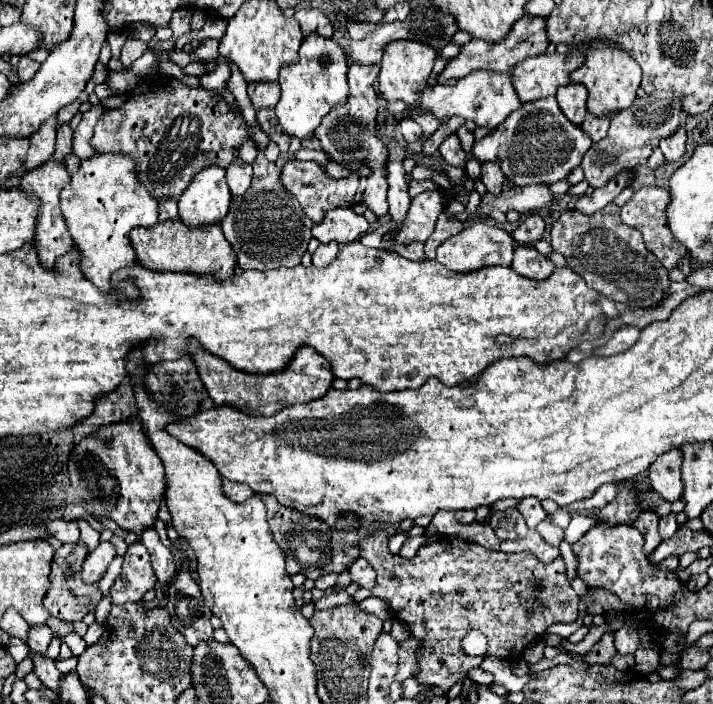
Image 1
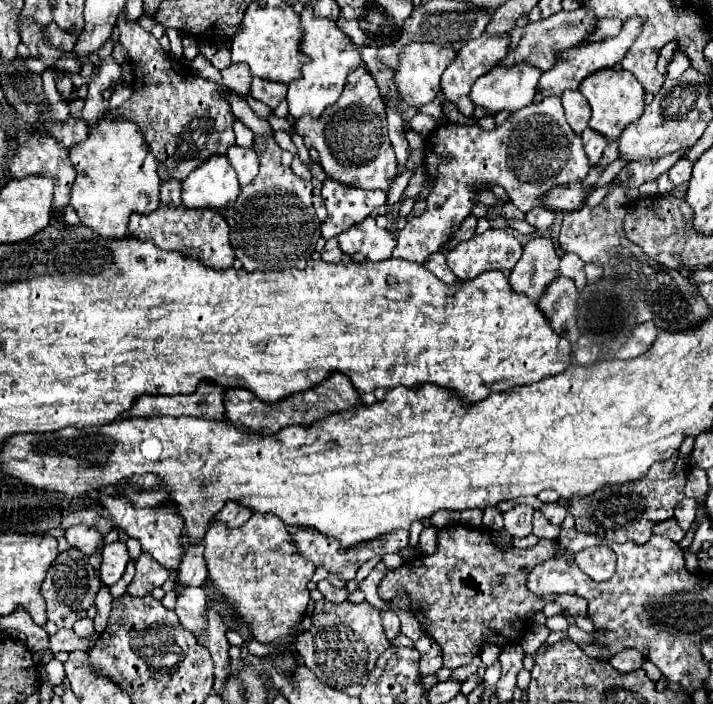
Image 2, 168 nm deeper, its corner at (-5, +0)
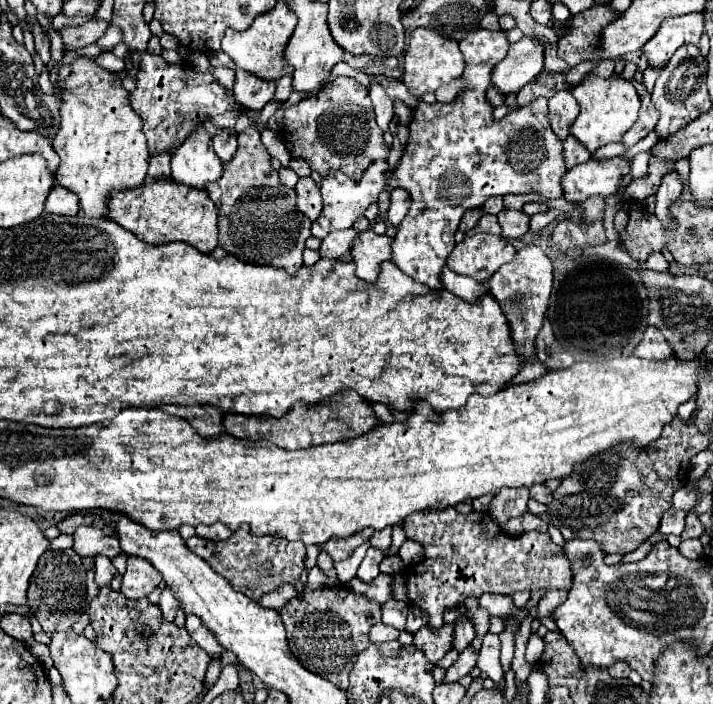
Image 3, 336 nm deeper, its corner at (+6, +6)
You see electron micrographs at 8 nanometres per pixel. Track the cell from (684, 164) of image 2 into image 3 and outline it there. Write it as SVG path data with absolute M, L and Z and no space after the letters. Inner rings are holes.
M672 170L672 172L664 174L664 178L660 182L660 188L656 192L656 200L658 200L656 202L656 216L664 224L664 228L674 226L674 222L668 214L668 208L676 198L680 198L680 192L682 192L682 180L680 180L678 170Z

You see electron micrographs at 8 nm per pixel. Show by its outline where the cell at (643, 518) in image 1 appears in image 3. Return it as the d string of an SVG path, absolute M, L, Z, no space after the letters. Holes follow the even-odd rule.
M670 508L664 512L662 520L660 520L660 532L662 534L676 534L680 536L682 530L684 530L684 518L686 518L688 512L682 512L682 510L676 510L676 508Z

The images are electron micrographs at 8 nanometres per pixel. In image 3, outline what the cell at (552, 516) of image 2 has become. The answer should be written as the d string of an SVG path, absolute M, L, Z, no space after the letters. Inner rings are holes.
M544 484L532 486L530 488L530 498L534 498L536 502L542 502L542 504L550 504L552 502L552 494L550 494L550 490Z

